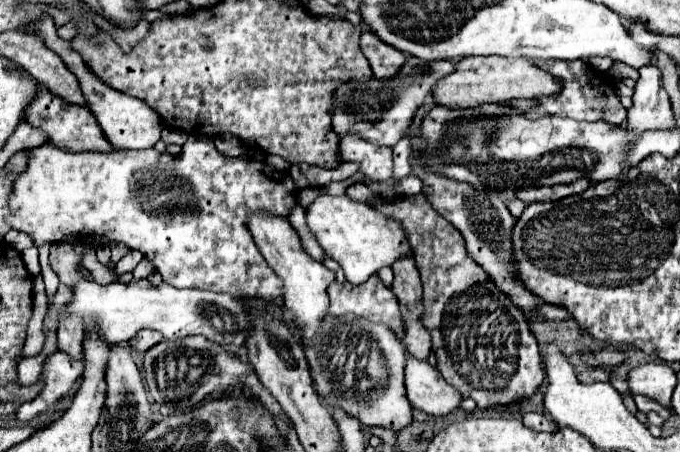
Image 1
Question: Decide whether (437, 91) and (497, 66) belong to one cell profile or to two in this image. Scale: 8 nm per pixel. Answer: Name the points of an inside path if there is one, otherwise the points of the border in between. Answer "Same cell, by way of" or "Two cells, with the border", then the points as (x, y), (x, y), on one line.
Same cell, by way of (446, 86), (493, 75)

